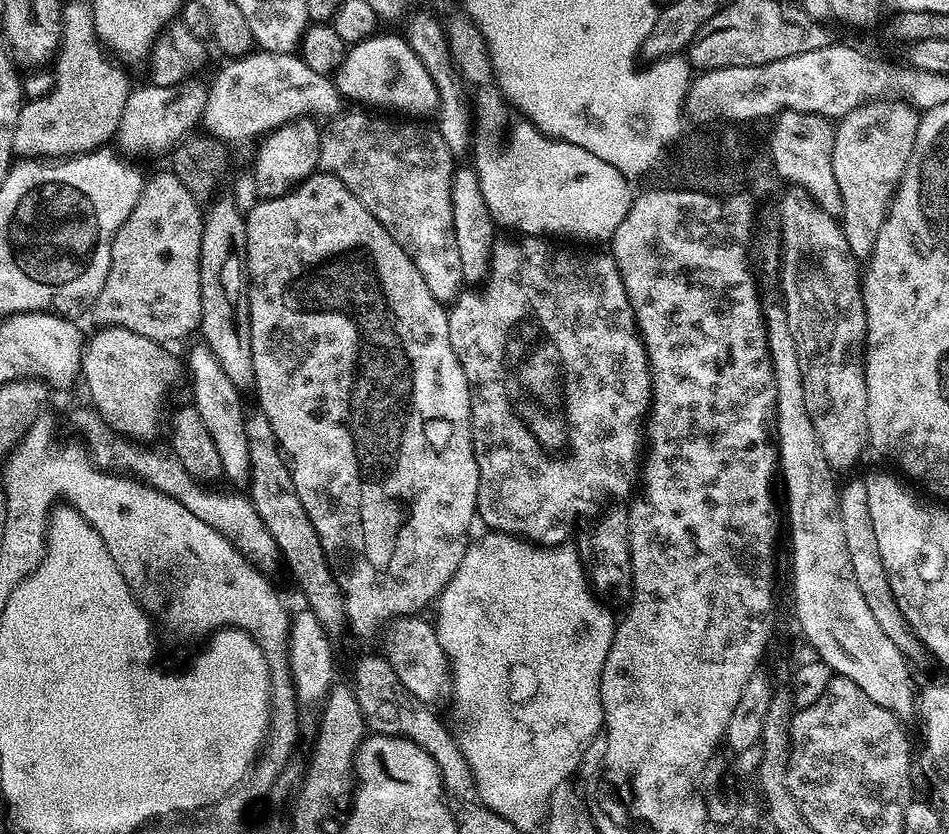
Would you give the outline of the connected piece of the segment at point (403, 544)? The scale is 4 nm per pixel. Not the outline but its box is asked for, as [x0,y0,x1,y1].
[244,170,478,632]

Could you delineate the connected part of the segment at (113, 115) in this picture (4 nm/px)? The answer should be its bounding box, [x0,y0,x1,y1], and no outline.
[13,3,130,158]

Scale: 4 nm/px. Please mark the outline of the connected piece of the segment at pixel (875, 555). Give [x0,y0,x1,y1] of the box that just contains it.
[840,478,930,665]

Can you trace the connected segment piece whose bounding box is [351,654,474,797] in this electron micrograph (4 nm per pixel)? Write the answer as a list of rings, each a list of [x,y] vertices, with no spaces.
[[[383,655],[362,657],[352,672],[352,680],[356,701],[364,715],[365,725],[373,733],[402,736],[430,754],[438,766],[440,777],[444,780],[444,791],[449,797],[464,796],[467,792],[473,791],[472,771],[451,729],[446,728],[439,716],[432,710],[433,707],[414,698],[414,694],[410,694],[410,690],[406,690],[406,686],[398,682],[398,674],[394,674],[390,662],[385,660]]]

